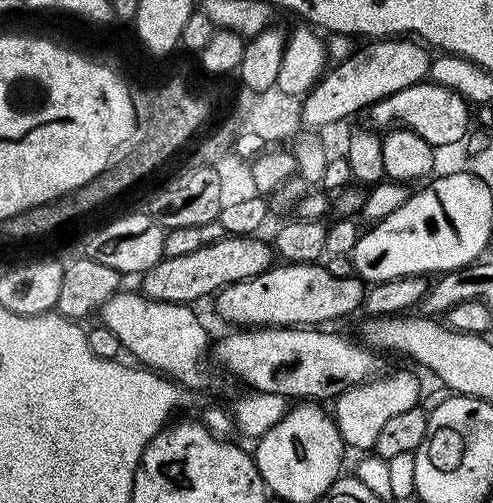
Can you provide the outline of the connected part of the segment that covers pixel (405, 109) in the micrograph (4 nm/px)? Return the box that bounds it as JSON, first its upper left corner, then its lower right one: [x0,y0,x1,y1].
[366,79,470,146]

